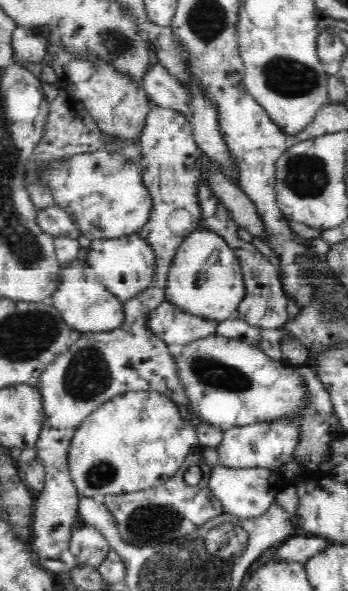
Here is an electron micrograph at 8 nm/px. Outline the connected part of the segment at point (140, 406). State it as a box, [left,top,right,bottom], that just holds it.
[66,392,199,504]

